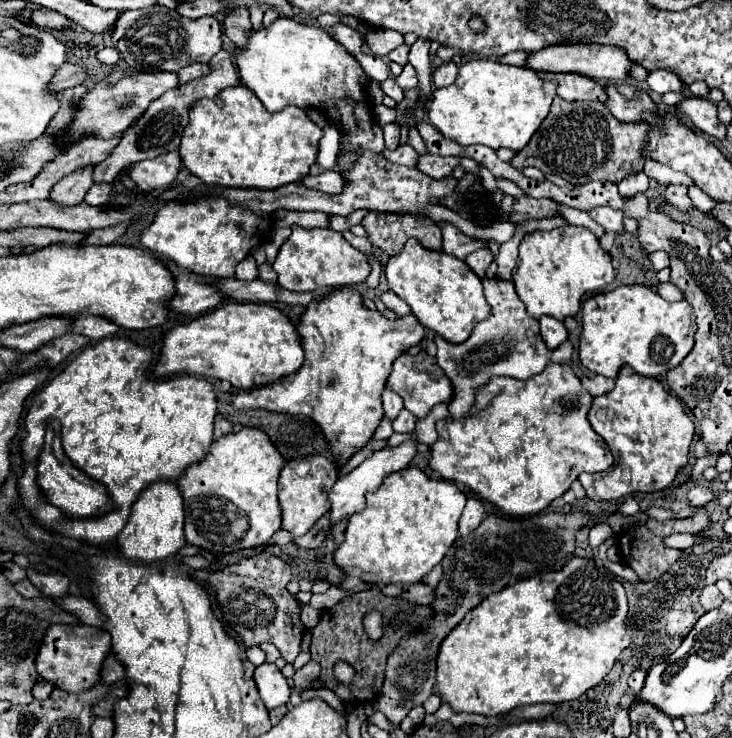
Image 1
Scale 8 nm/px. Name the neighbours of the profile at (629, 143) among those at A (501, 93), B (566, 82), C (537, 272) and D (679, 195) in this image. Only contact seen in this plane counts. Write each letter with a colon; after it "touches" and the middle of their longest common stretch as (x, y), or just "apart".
A: touches (547, 112)
B: touches (578, 100)
C: apart
D: apart

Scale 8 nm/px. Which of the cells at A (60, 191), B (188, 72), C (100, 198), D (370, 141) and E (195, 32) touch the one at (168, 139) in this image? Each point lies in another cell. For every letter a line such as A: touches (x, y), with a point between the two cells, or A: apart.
A: touches (91, 175)
B: touches (197, 77)
C: touches (103, 183)
D: touches (239, 78)
E: touches (215, 55)

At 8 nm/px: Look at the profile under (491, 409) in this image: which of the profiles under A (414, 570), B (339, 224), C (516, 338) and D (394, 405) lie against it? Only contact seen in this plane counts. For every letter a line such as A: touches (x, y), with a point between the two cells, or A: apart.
A: touches (450, 481)
B: apart
C: touches (490, 380)
D: apart

